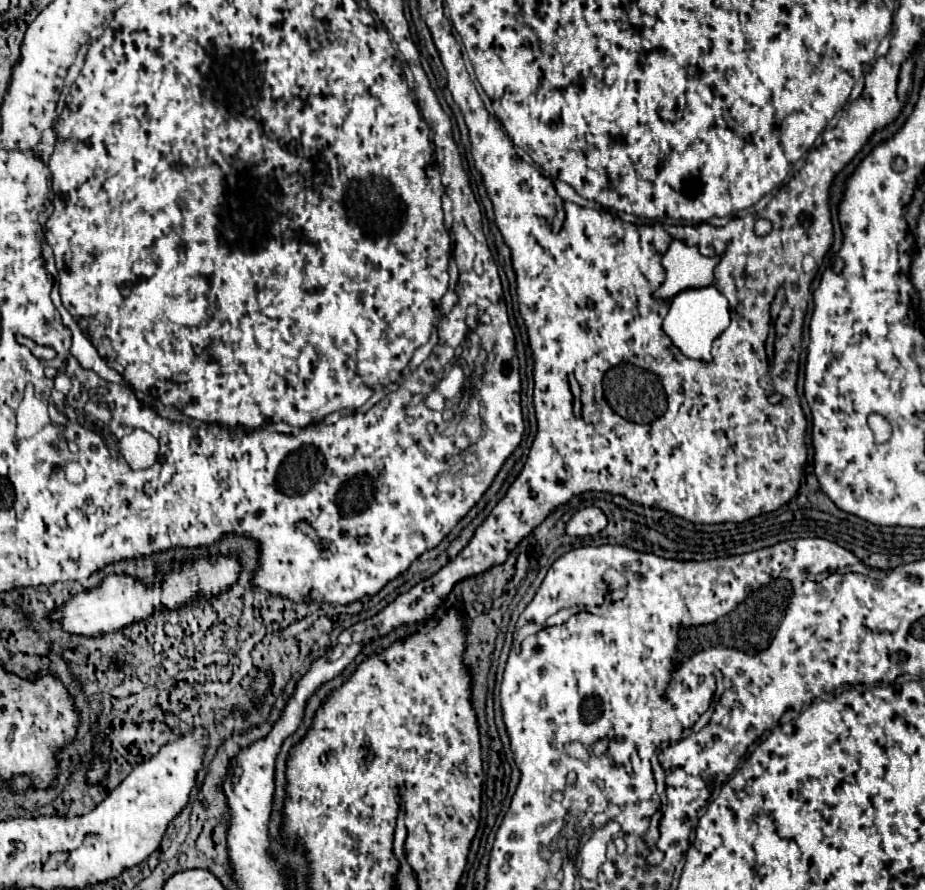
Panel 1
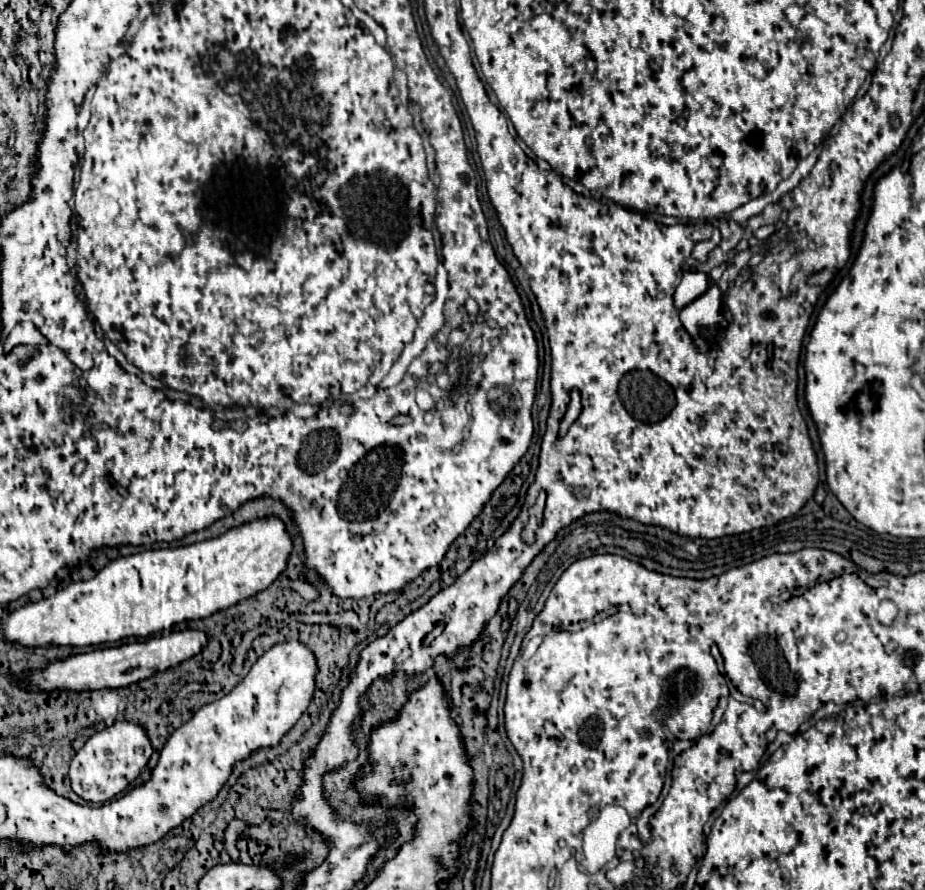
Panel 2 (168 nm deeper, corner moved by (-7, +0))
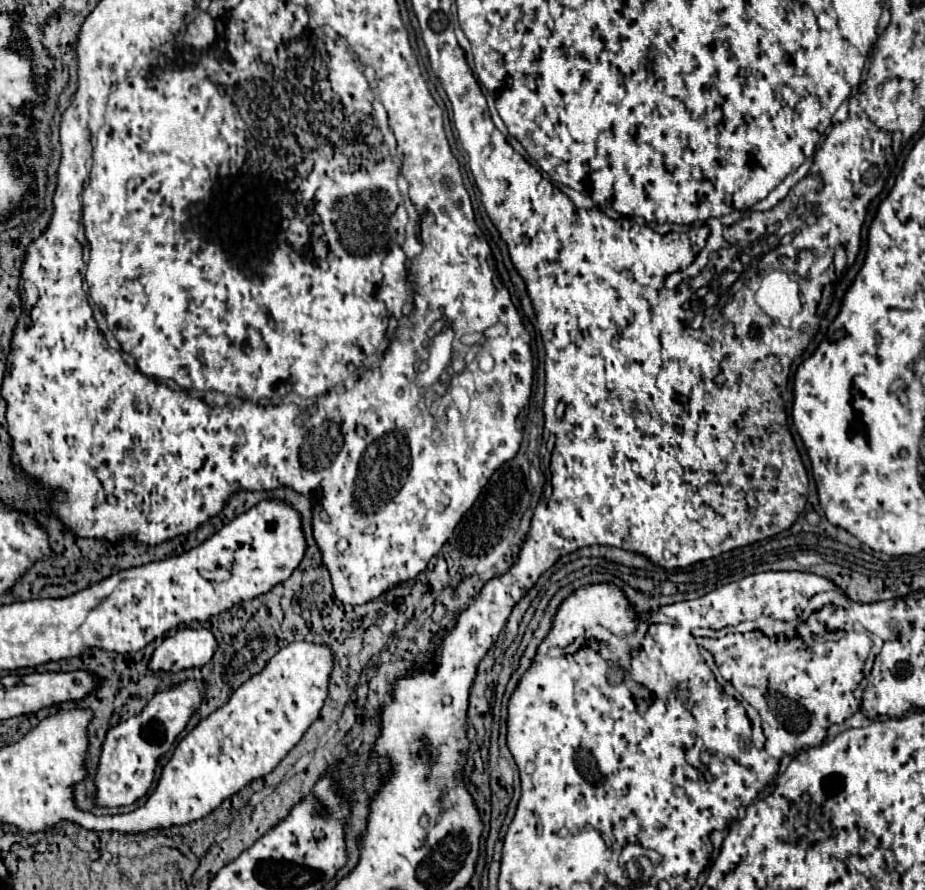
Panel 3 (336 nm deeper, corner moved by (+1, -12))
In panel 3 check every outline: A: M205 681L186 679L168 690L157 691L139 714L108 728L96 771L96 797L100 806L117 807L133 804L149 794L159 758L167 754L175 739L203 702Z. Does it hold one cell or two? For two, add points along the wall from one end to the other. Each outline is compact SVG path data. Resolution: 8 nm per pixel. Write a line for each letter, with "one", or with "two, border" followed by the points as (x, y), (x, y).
A: one

